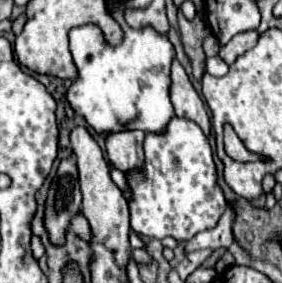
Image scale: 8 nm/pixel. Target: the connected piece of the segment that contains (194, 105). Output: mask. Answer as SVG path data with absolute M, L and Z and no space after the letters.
M178 59L172 61L170 79L172 79L170 99L172 99L176 115L184 117L184 119L192 119L208 135L210 133L210 119L208 119L208 113L204 109L204 101L200 99L200 95L192 87L192 83L190 83L190 79L188 79L188 75Z

